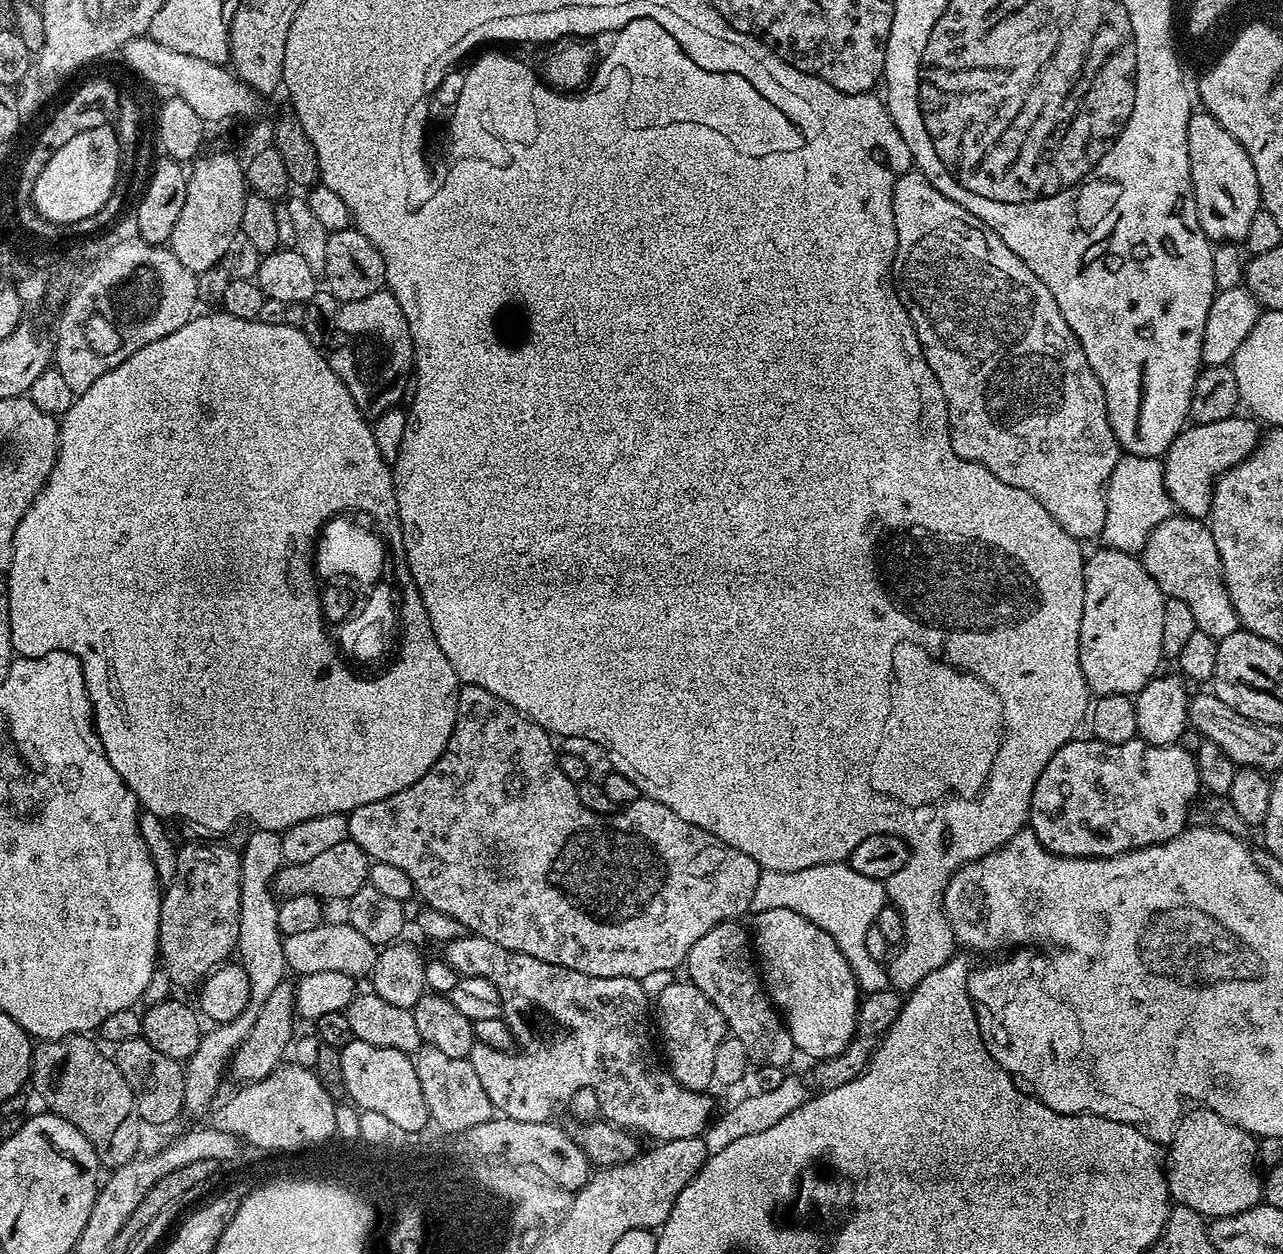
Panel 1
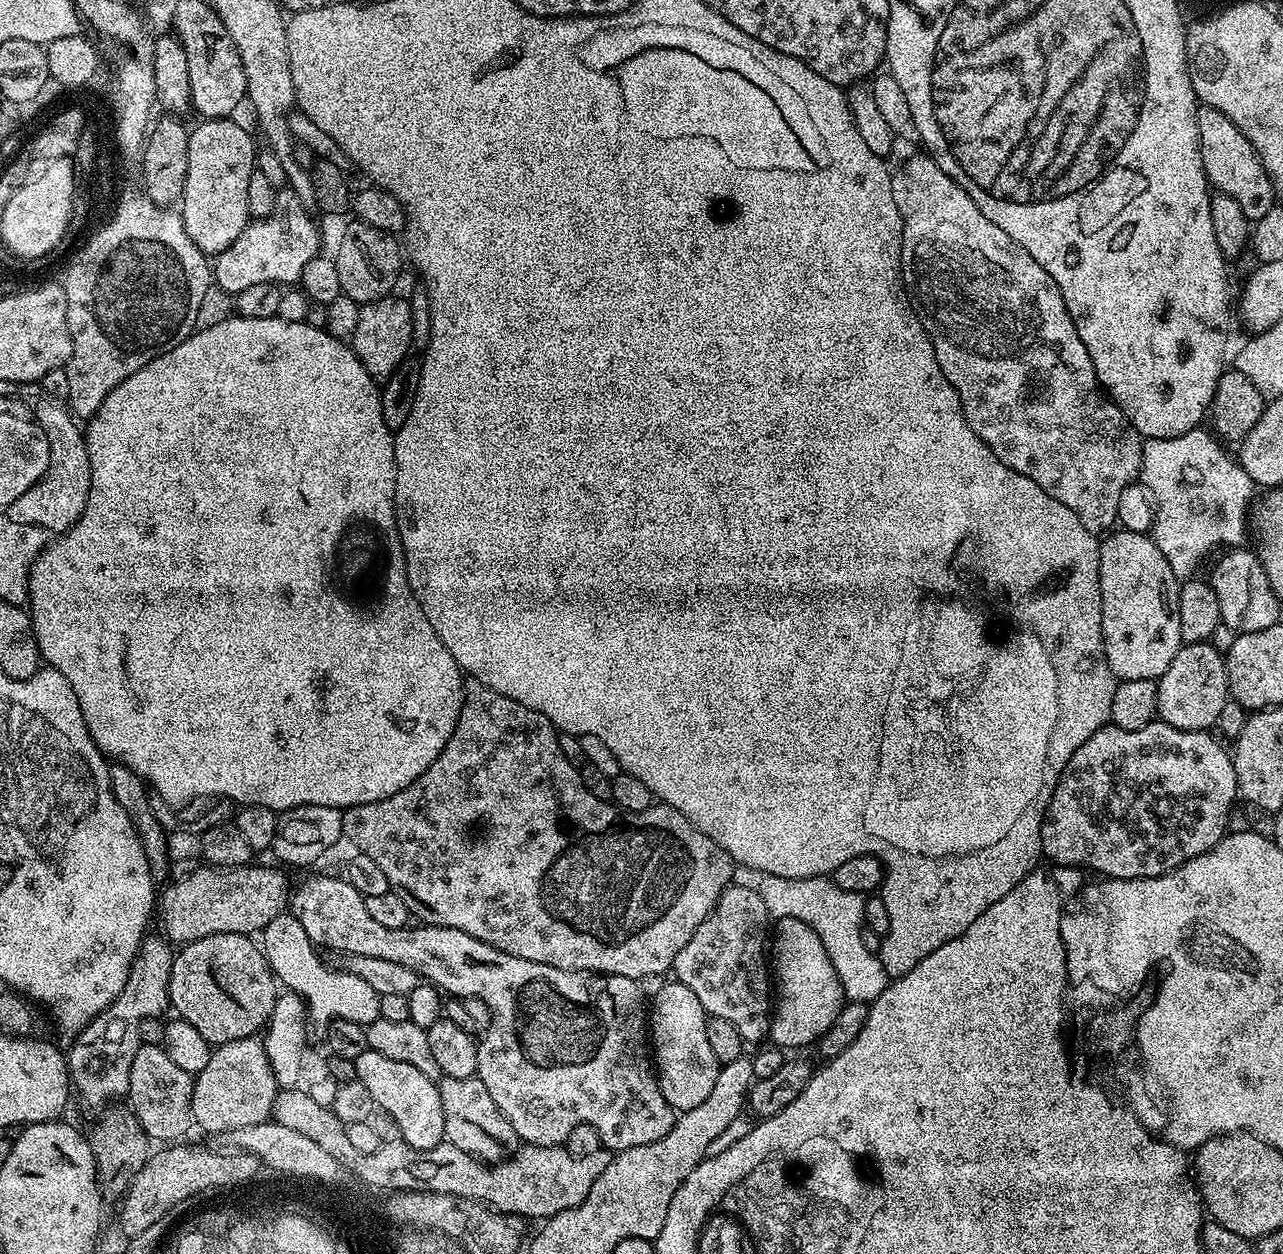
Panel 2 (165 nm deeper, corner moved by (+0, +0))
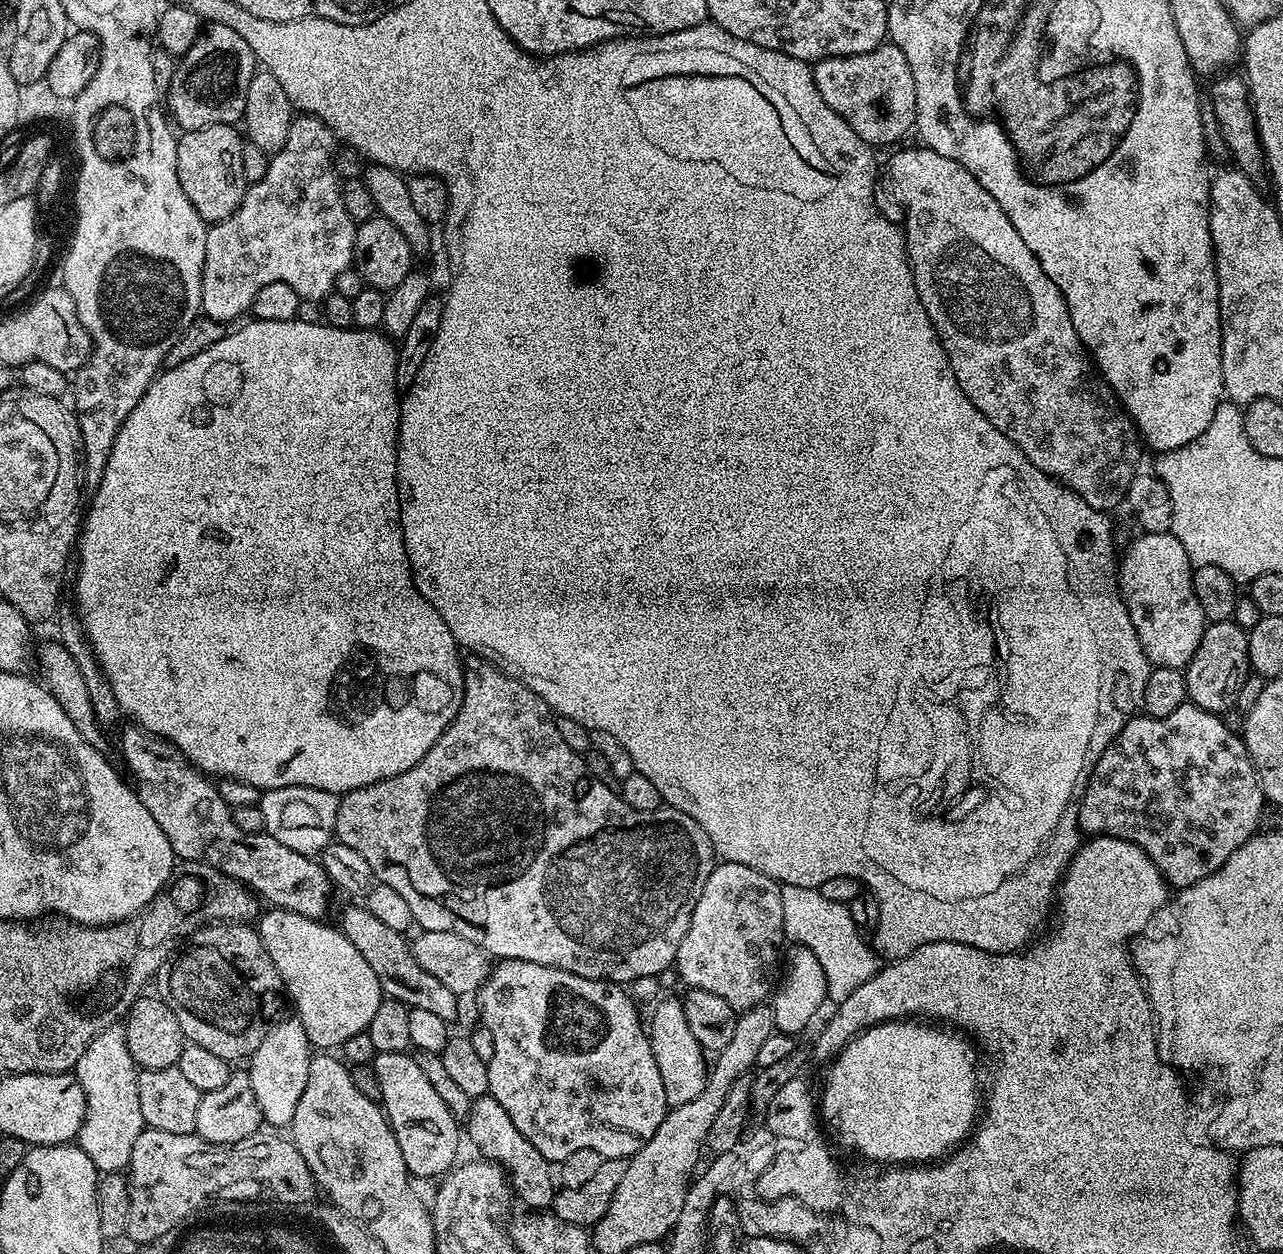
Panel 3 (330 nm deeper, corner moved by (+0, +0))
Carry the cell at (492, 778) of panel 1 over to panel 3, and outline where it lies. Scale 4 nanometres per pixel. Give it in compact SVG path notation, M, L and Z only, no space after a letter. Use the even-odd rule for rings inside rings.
M465 655L462 667L462 706L442 738L430 746L426 758L422 758L418 766L410 766L410 770L394 774L394 778L379 780L365 788L343 793L339 797L335 839L350 846L350 850L357 854L362 854L379 883L402 894L410 906L415 927L425 928L428 934L449 932L474 942L492 958L525 960L561 968L582 978L606 980L621 986L631 985L638 978L659 977L667 968L671 969L675 965L678 946L690 926L694 906L698 906L698 898L702 898L702 886L706 886L706 878L710 878L718 863L710 838L706 838L706 830L702 830L694 818L667 806L653 812L626 806L619 791L611 783L591 776L584 765L584 756L566 746L562 734L558 734L552 709L542 702L542 698L538 698L538 694L534 694L534 690L518 682L515 675L493 668L484 656Z

